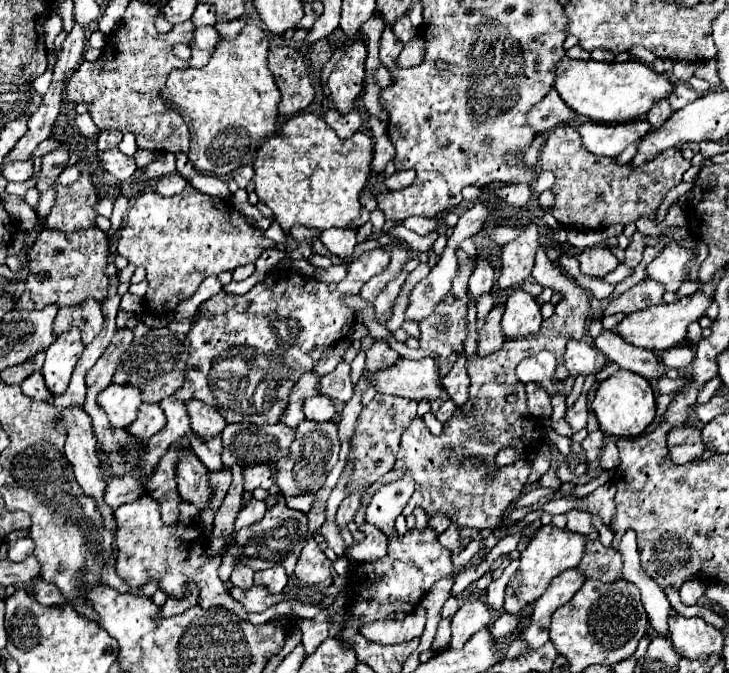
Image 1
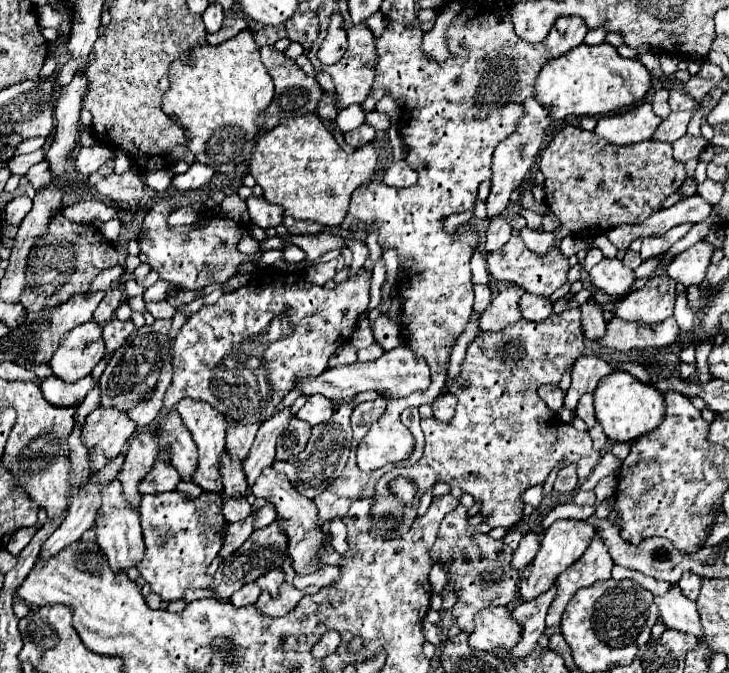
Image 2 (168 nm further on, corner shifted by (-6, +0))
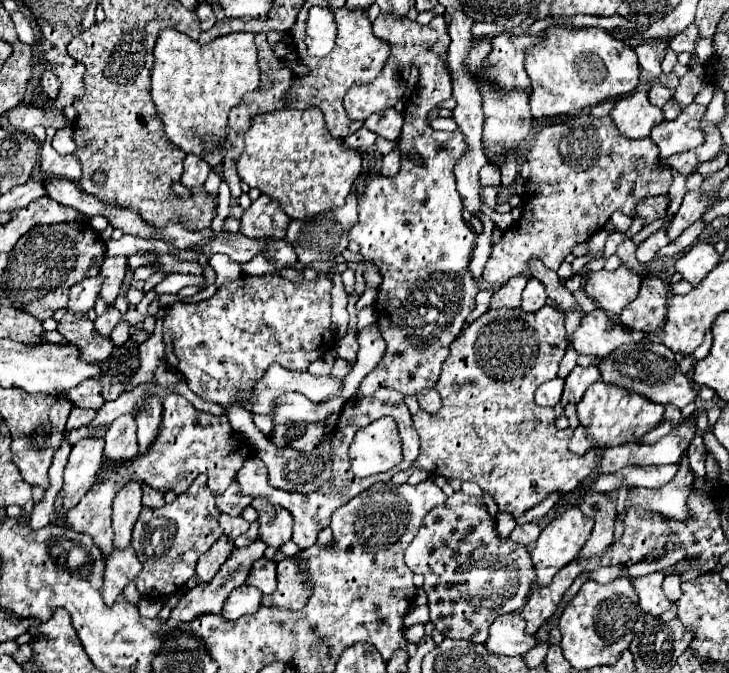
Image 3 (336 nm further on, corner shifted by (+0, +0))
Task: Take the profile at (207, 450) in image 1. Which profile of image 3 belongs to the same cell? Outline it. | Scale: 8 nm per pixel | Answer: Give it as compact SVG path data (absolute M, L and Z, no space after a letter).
M236 481L224 491L224 495L216 497L216 507L220 513L226 513L226 515L232 515L232 517L238 517L242 515L242 511L246 507L250 507L252 503L252 497L244 497L236 485Z

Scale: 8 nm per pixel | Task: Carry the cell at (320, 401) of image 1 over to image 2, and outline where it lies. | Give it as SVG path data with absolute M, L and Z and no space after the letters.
M312 395L306 405L296 413L298 419L310 423L310 425L318 425L318 423L326 423L332 417L334 411L334 403L322 395Z

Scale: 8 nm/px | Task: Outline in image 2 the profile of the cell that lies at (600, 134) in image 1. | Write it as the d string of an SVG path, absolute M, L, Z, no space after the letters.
M644 101L630 111L600 117L594 133L612 145L634 145L650 139L660 123L662 119Z

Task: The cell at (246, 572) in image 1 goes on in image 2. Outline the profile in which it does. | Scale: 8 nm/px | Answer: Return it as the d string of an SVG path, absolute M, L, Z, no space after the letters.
M256 581L252 583L246 583L242 589L238 589L234 595L232 595L232 605L234 607L246 607L246 605L252 605L260 595L260 587L256 585Z

